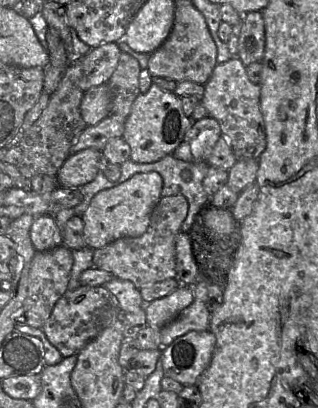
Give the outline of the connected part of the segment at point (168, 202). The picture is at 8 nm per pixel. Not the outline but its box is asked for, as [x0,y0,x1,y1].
[93,195,188,288]

